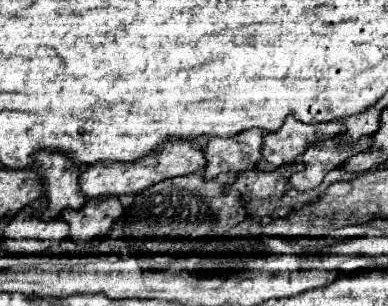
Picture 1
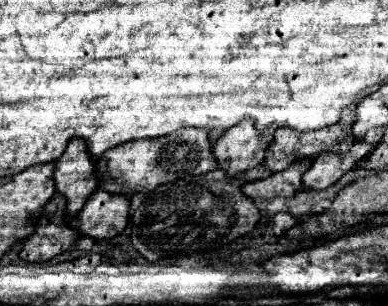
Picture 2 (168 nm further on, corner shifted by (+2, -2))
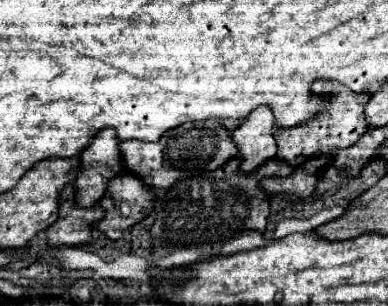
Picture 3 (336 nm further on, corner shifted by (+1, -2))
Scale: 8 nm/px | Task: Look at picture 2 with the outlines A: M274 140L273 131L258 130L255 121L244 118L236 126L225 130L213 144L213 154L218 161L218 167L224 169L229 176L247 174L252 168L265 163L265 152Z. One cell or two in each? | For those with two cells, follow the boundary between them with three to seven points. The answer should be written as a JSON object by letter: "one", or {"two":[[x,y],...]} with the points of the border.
{"A":"one"}

